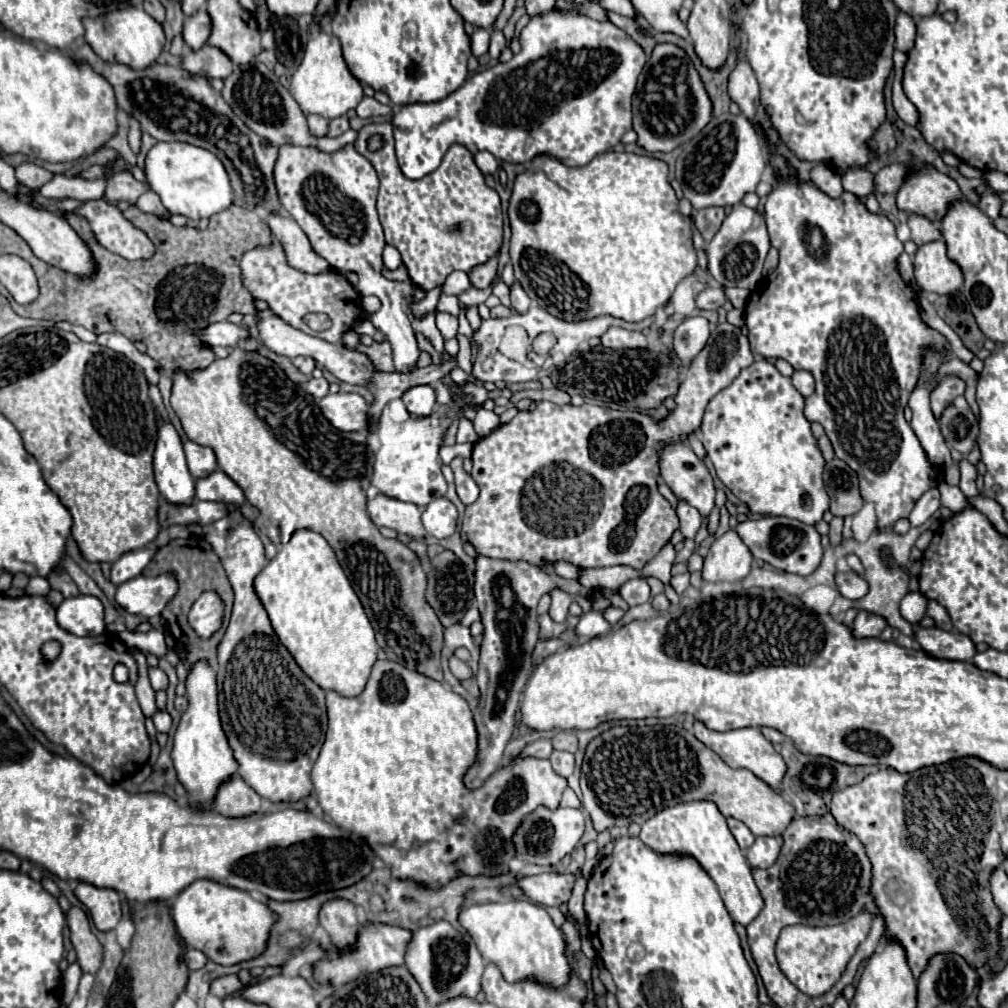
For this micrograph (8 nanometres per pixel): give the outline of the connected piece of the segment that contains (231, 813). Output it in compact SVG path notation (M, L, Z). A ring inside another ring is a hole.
M233 774L229 782L219 788L215 810L227 818L245 818L261 810L261 796L245 784L239 774Z

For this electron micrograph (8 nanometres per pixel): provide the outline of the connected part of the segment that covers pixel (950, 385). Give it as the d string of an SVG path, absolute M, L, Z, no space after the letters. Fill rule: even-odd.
M945 376L943 382L933 390L931 394L931 408L935 418L939 420L941 414L945 412L945 406L949 406L949 402L953 402L953 398L961 396L965 392L965 382L955 378L955 376Z

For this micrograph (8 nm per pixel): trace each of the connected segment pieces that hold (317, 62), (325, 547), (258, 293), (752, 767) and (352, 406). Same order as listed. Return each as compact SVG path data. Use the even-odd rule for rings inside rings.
M321 30L319 34L315 34L309 40L303 62L299 64L299 68L295 70L295 74L291 78L289 92L305 116L319 114L319 116L331 120L337 116L345 116L349 110L357 108L357 104L363 98L363 84L347 68L347 62L343 58L343 50L341 50L341 42L337 40L337 36Z
M297 530L257 574L255 590L281 644L301 670L323 690L353 698L365 690L377 660L377 640L329 542L311 530Z
M273 242L271 248L257 248L251 252L245 252L241 258L241 280L245 282L245 288L251 292L251 296L261 298L263 302L269 304L269 308L285 320L289 326L323 338L331 344L339 344L341 336L351 330L359 316L361 316L361 306L359 306L359 294L355 288L337 272L327 272L327 274L303 274L295 268L291 268L285 260L283 248ZM309 312L323 312L331 318L331 328L323 332L313 332L305 322L303 316Z
M695 722L695 730L693 732L695 732L697 740L701 740L705 746L709 746L713 752L717 752L731 768L745 768L745 770L753 772L757 778L761 778L767 786L771 786L777 794L783 794L781 782L783 782L785 770L787 770L785 760L773 748L773 744L763 738L763 734L757 728L739 728L739 730L715 732L715 730L709 730L701 722Z
M327 394L321 400L321 412L337 430L353 432L369 428L369 406L359 394Z

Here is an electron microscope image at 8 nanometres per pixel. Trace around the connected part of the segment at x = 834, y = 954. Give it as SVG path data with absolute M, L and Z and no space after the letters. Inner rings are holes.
M861 914L851 918L849 922L827 926L827 928L809 928L809 926L787 926L781 930L777 942L777 962L781 972L807 996L821 996L827 994L835 980L841 978L849 958L855 954L857 946L867 938L867 926L871 922L869 914Z

